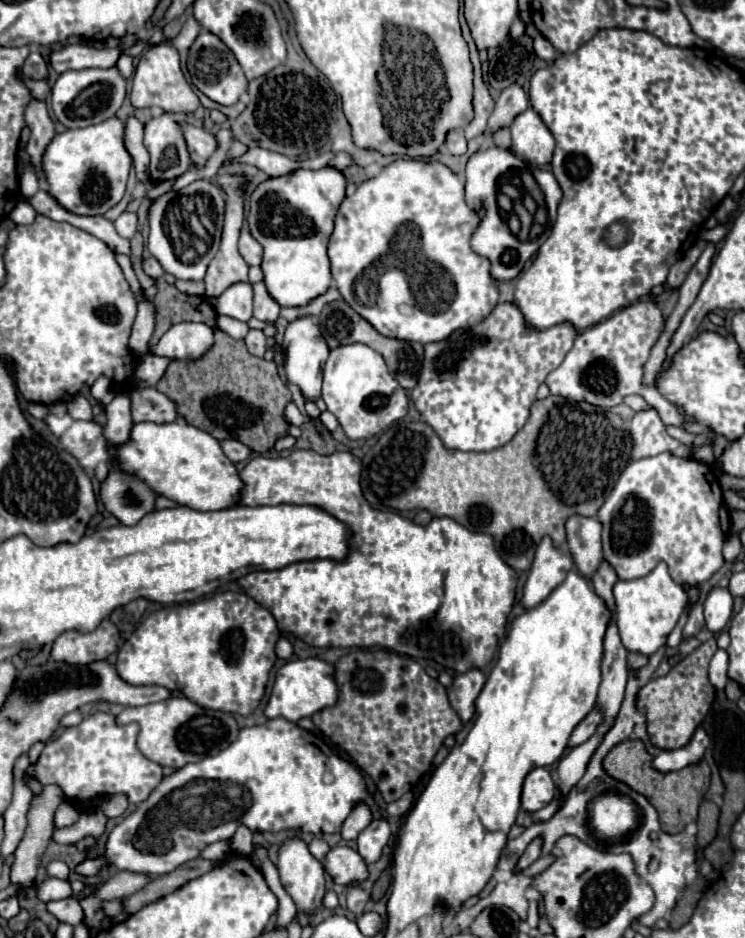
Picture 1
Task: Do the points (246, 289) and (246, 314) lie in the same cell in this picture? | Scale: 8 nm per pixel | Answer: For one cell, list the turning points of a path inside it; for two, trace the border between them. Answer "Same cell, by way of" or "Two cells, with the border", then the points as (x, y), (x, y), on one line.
Same cell, by way of (247, 302)

